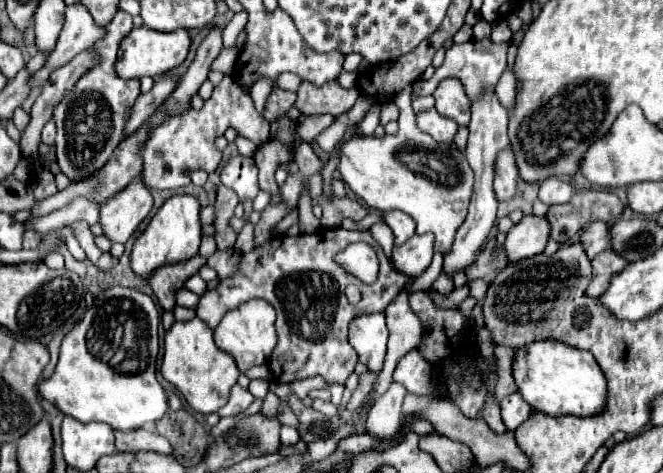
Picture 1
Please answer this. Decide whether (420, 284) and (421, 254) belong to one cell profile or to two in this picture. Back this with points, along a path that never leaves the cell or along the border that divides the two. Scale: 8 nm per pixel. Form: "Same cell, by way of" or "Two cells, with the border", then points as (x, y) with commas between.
Two cells, with the border (415, 279), (417, 279), (419, 276), (422, 276), (425, 273), (425, 270), (427, 270), (427, 268), (431, 265), (434, 256), (434, 251)

